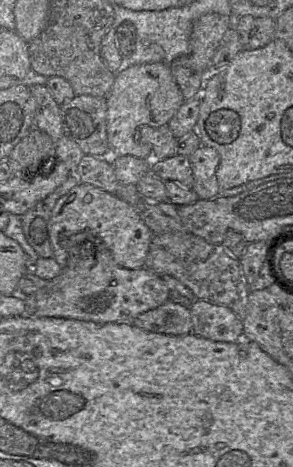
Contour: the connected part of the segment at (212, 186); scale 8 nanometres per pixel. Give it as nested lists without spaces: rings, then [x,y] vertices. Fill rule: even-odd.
[[[200,146],[189,156],[194,182],[192,190],[199,200],[210,200],[220,195],[216,171],[220,156],[213,148]]]

